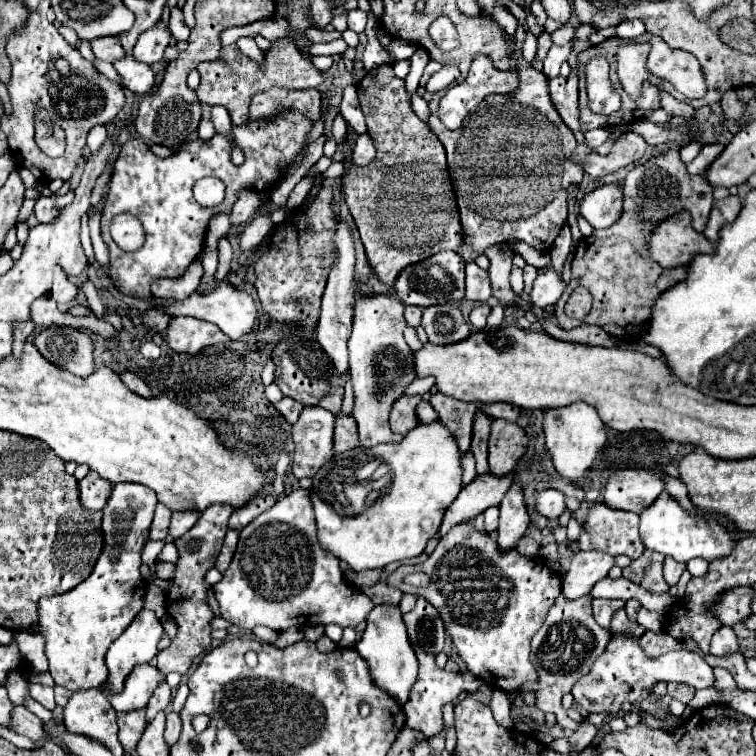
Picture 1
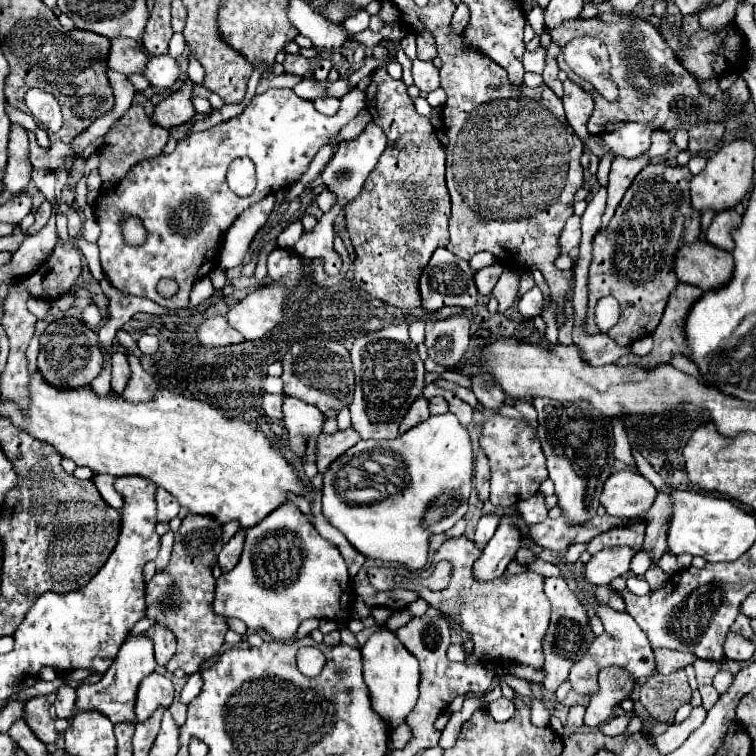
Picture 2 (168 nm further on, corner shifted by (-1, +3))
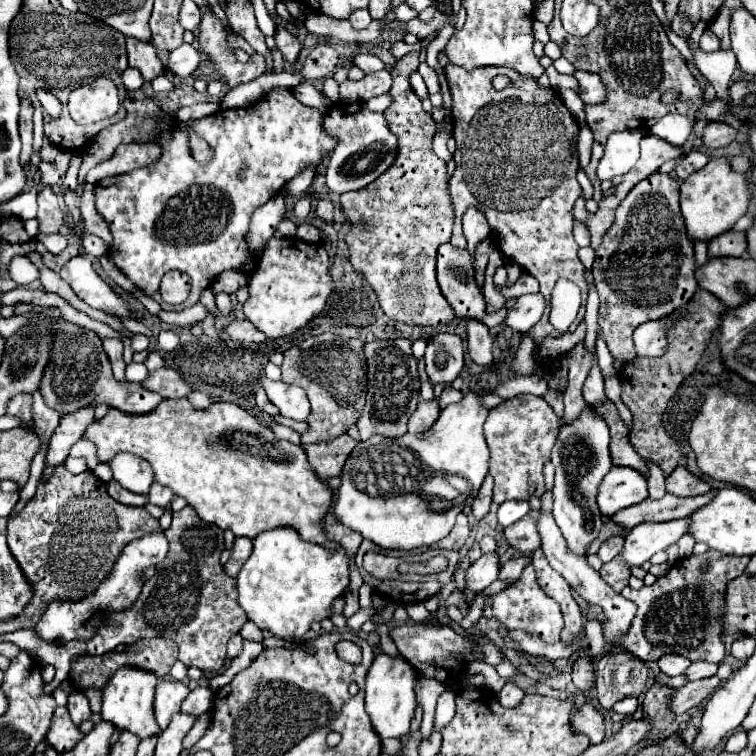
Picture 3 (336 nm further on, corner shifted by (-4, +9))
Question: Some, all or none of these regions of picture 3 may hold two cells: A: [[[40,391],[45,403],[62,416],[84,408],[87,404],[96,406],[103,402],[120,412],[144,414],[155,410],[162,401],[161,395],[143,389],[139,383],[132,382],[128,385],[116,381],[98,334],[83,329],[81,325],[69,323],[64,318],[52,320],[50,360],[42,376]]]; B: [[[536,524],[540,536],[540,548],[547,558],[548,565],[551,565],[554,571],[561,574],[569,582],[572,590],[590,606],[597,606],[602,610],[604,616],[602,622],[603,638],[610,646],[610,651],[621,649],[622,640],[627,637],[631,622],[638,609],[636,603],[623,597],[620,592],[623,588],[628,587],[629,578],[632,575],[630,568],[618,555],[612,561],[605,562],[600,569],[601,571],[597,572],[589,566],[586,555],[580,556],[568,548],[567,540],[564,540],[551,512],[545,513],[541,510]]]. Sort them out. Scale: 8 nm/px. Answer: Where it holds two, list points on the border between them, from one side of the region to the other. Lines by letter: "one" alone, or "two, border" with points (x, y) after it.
A: one
B: two, border (599, 572), (600, 576), (619, 592)

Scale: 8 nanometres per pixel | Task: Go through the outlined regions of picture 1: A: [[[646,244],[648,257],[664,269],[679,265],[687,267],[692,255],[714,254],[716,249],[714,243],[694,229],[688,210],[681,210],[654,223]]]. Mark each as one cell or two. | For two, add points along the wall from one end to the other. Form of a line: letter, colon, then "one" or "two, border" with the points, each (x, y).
A: one

